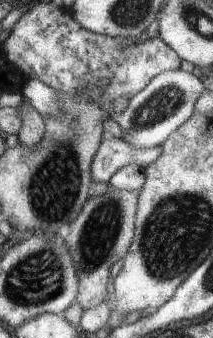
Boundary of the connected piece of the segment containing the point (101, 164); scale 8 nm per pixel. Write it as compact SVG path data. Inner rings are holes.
M119 138L105 139L93 158L93 185L109 183L113 174L117 174L123 166L132 162L145 170L147 165L154 163L162 155L163 147L157 145L153 148L139 150Z

